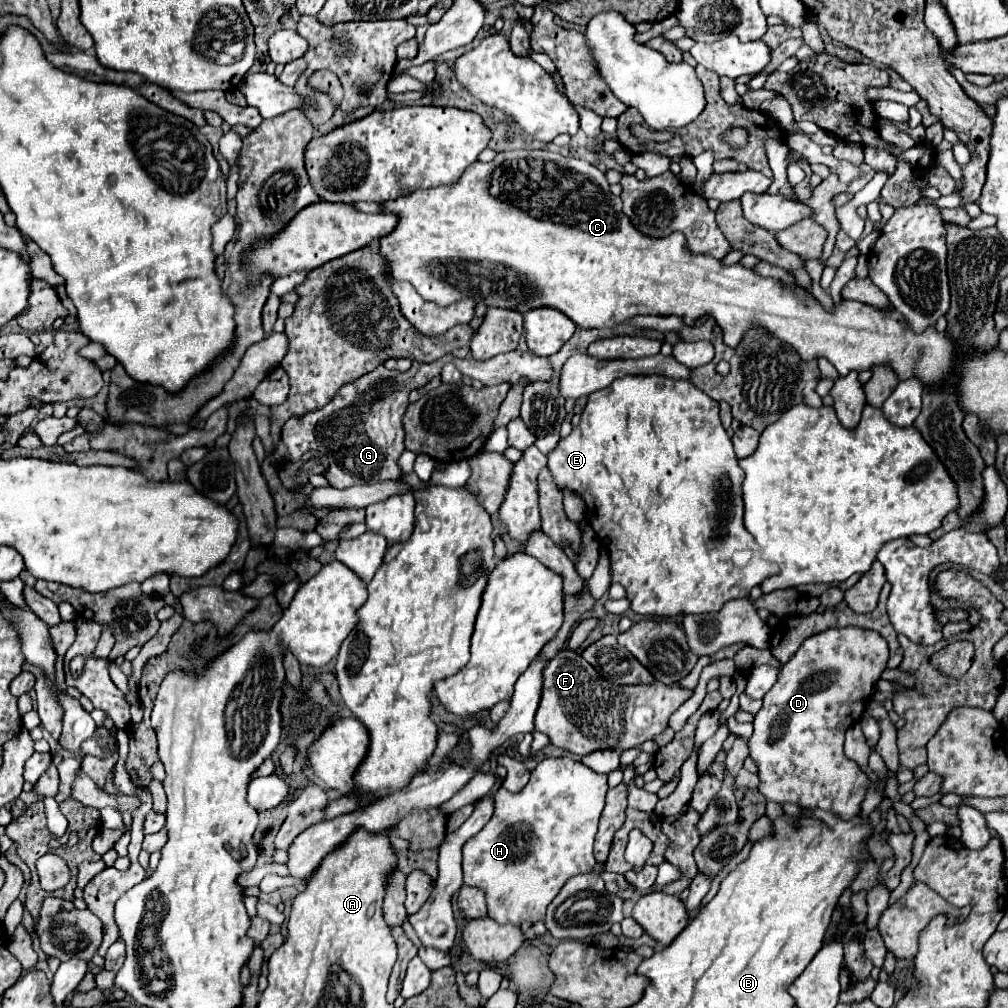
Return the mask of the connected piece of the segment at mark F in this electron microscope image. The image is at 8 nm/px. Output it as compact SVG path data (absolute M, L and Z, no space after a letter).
M564 648L544 668L544 686L534 716L534 728L544 732L554 746L570 750L576 756L598 748L626 750L660 734L668 726L670 714L690 696L692 690L682 690L676 684L614 686L602 680L578 652Z

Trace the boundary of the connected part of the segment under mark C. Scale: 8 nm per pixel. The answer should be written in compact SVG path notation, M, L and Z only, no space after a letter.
M498 152L490 162L474 162L452 188L417 190L400 200L380 202L380 212L398 216L394 232L380 238L380 254L390 264L392 278L410 282L426 300L440 306L454 304L462 298L472 298L486 306L516 308L522 314L532 308L550 306L564 312L580 328L612 328L638 314L676 314L692 326L694 320L710 314L724 330L724 340L732 348L742 340L746 328L762 326L772 336L794 346L802 360L828 358L840 376L870 368L872 364L890 364L900 380L918 376L922 384L930 384L954 360L950 338L944 332L936 332L930 326L926 332L914 334L896 310L882 312L862 302L844 300L830 314L800 286L790 288L780 280L762 278L740 264L722 266L712 256L690 254L680 234L662 240L642 236L622 212L620 196L610 194L604 172L584 160L556 152Z

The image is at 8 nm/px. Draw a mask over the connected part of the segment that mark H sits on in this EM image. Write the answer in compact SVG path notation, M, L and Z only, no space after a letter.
M548 756L538 762L530 774L530 782L520 792L508 792L498 788L496 810L490 822L466 844L462 846L462 870L464 884L476 886L486 894L488 916L498 924L522 924L538 922L544 918L548 904L556 898L568 878L592 872L596 860L592 856L592 844L598 828L600 812L604 810L604 800L608 792L606 774L592 772L570 756L554 758Z

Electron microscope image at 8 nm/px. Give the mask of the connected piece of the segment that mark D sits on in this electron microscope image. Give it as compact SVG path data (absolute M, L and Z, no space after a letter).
M832 628L810 636L798 648L790 662L780 666L778 680L764 696L764 706L754 716L754 732L748 740L750 758L758 766L758 790L768 802L796 804L802 810L820 808L838 814L842 820L858 816L860 804L870 788L868 774L850 758L846 758L842 744L848 726L860 720L870 692L888 662L888 642L876 630L864 628Z

